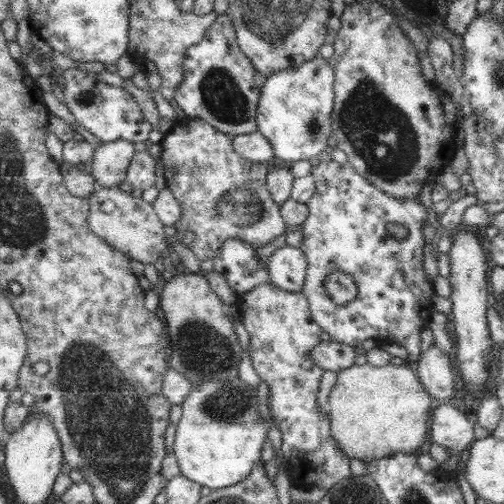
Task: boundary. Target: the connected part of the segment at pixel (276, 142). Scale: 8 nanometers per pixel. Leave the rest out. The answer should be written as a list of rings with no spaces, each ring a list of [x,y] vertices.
[[[319,54],[295,66],[266,77],[259,92],[258,131],[272,147],[274,157],[283,161],[307,161],[327,147],[330,137],[334,68]]]

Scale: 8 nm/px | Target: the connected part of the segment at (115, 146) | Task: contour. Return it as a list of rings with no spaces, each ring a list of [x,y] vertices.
[[[127,140],[102,143],[96,147],[94,160],[91,162],[91,174],[103,188],[119,187],[123,180],[128,181],[128,168],[135,157],[135,144]]]

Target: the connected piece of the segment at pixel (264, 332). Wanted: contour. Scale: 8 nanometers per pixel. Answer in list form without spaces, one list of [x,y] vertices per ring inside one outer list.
[[[271,283],[259,284],[253,290],[238,296],[235,308],[241,317],[241,322],[249,336],[247,347],[251,365],[260,380],[265,382],[269,400],[269,416],[277,423],[275,427],[280,432],[280,450],[285,462],[287,477],[291,486],[311,490],[311,488],[328,489],[333,484],[351,475],[349,458],[337,447],[335,439],[331,437],[327,410],[319,408],[316,394],[319,391],[319,380],[322,368],[315,366],[309,357],[309,351],[319,343],[319,326],[311,320],[307,299],[303,293],[287,292]]]

